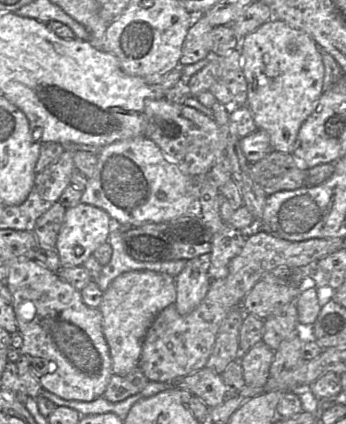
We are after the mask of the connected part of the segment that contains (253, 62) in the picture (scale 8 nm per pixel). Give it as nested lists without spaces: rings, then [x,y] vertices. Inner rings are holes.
[[[271,19],[268,22],[264,23],[262,26],[260,26],[256,31],[246,35],[243,39],[241,39],[240,43],[236,46],[236,50],[238,50],[242,54],[242,68],[248,86],[246,105],[253,113],[257,129],[264,130],[269,134],[272,151],[292,153],[302,124],[315,111],[320,96],[324,91],[324,63],[317,43],[306,32],[294,29],[284,21],[278,19]]]

